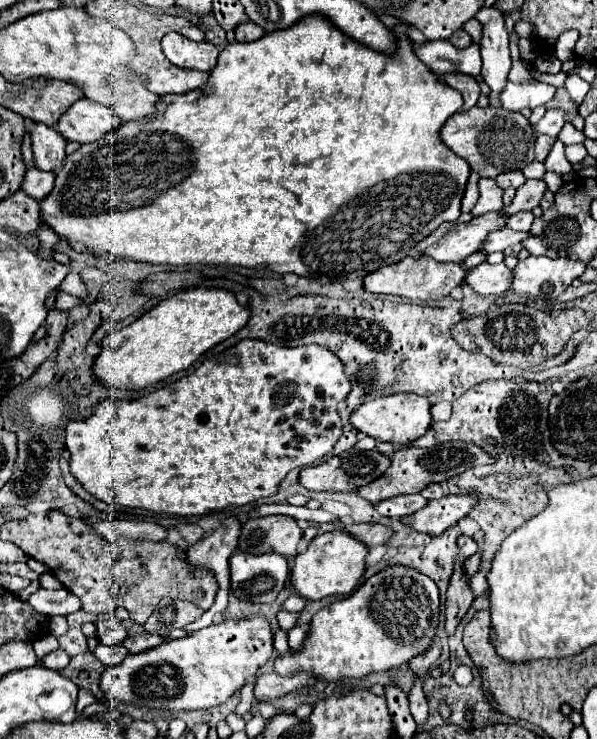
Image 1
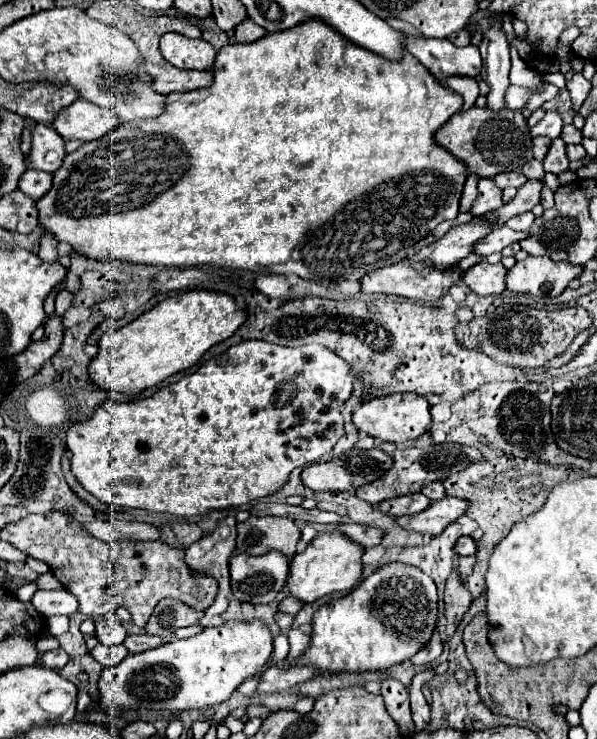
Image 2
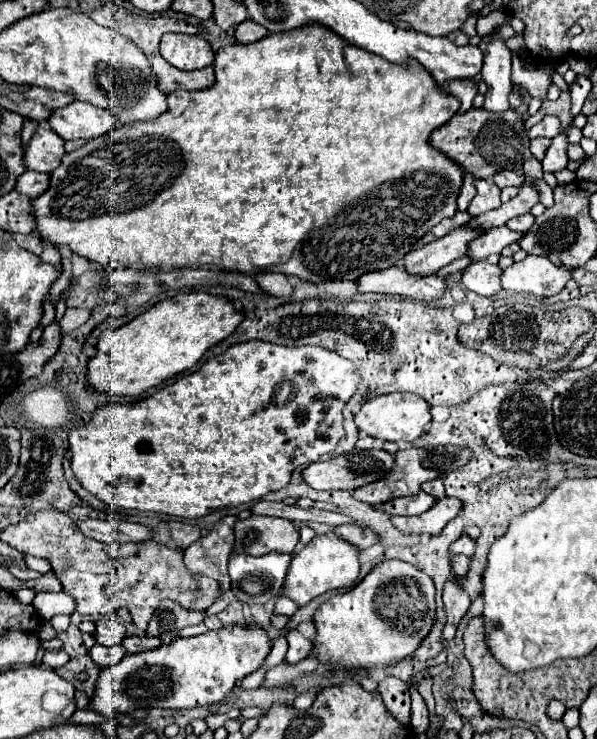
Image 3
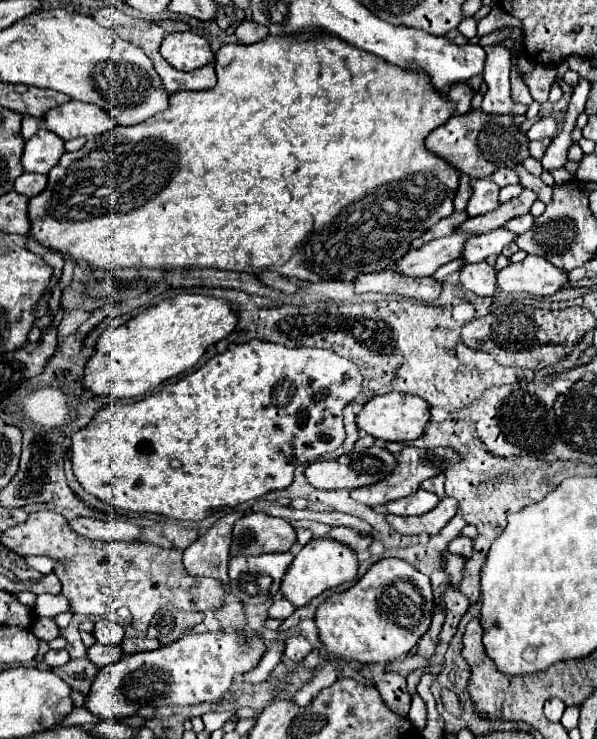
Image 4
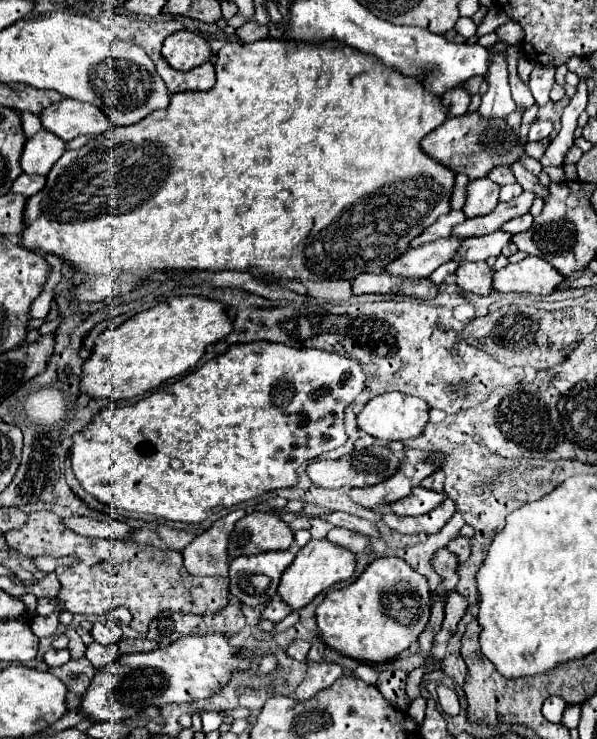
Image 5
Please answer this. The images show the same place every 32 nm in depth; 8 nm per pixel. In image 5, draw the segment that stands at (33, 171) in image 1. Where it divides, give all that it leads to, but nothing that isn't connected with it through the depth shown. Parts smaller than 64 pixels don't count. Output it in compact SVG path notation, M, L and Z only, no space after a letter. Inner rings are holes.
M20 174L14 184L12 184L12 192L22 194L22 196L32 196L36 192L42 190L46 178L44 176L30 176L30 174Z

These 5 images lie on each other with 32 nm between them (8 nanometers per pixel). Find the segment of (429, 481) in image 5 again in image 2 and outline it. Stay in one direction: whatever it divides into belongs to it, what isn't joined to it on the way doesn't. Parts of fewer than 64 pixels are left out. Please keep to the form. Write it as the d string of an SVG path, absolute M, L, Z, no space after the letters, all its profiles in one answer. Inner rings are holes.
M430 482L430 484L426 484L426 488L422 488L422 492L426 492L426 496L432 498L432 500L446 496L442 482Z

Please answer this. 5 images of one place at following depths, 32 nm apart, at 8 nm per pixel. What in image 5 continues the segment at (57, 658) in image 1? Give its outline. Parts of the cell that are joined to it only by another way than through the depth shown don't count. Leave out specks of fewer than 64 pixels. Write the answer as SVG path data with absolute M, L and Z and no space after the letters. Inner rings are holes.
M50 648L46 654L44 654L44 662L48 664L48 666L62 666L62 664L66 664L70 660L70 654L68 654L68 650L64 648L64 650L54 650L54 648Z

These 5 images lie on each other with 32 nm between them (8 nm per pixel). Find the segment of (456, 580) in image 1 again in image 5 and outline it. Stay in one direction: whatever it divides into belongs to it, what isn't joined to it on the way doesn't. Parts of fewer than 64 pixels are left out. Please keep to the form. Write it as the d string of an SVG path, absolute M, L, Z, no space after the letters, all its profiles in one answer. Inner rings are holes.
M450 592L448 598L446 598L446 616L444 616L444 622L442 622L442 630L434 636L434 646L436 644L448 644L448 640L454 636L456 632L456 626L460 622L460 618L464 616L468 608L468 602L464 596L460 596L458 592Z

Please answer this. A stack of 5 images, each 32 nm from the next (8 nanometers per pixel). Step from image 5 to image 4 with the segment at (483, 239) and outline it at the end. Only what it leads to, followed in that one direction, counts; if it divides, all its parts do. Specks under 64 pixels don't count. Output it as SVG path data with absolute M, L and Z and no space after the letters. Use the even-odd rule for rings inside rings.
M504 228L474 236L474 238L466 240L466 248L462 250L460 258L464 258L466 262L482 262L488 256L500 256L502 248L508 246L514 238L516 238L516 234L508 232Z

